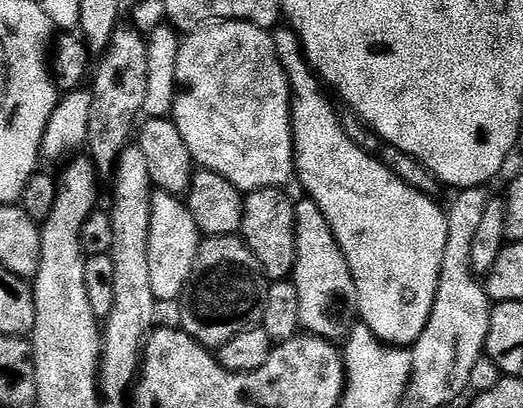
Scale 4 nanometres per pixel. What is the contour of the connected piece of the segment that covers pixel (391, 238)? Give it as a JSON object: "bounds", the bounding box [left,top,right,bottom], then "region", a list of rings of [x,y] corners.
{"bounds":[272,29,448,347],"region":[[[291,29],[277,30],[272,36],[292,88],[292,153],[294,175],[305,187],[307,198],[313,199],[322,209],[342,253],[352,270],[356,292],[360,294],[360,314],[363,326],[368,327],[381,341],[393,347],[408,347],[426,329],[426,321],[434,309],[438,281],[442,269],[442,253],[446,249],[448,217],[431,195],[410,189],[379,158],[367,155],[344,132],[334,108],[320,92],[321,80],[308,63],[304,47]]]}

